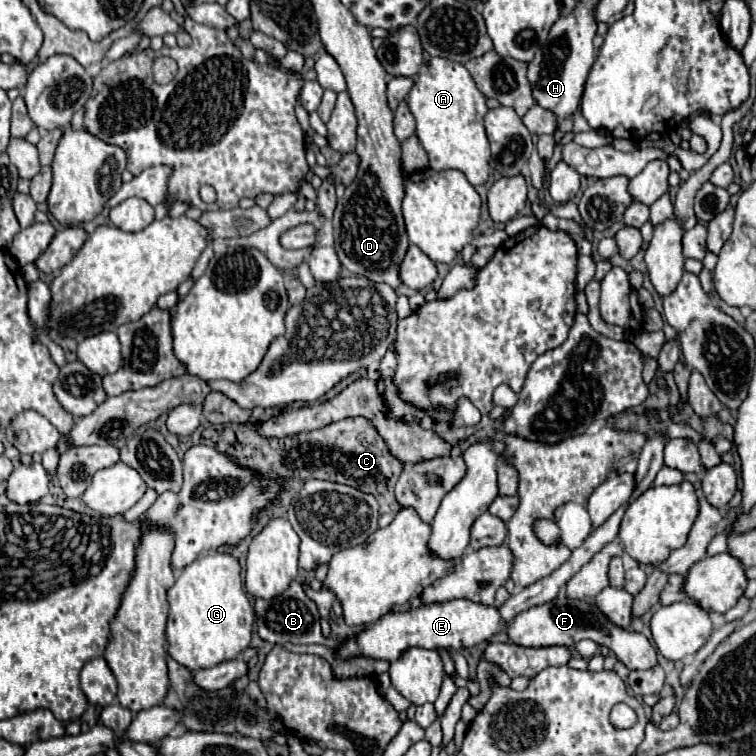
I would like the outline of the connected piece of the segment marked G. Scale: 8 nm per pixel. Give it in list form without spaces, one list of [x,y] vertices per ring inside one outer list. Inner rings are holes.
[[[213,552],[181,570],[175,584],[167,590],[169,656],[185,668],[211,668],[235,660],[249,648],[255,610],[243,590],[239,560],[225,552]]]

